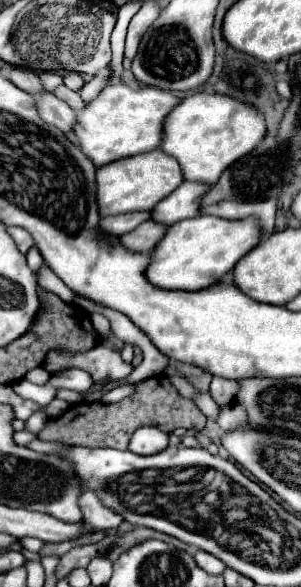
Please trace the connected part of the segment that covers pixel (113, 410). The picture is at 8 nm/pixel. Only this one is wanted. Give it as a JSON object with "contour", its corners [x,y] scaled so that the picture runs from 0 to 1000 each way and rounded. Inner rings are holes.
{"contour":[[[492,644],[452,654],[452,671],[385,688],[259,688],[239,692],[186,716],[159,716],[146,733],[126,739],[133,750],[153,753],[206,753],[239,760],[299,760],[299,763],[392,763],[419,767],[432,739],[458,726],[525,726],[538,736],[565,739],[585,729],[638,729],[671,733],[684,726],[684,709],[645,692],[645,685],[605,678],[585,661],[545,644]]]}

